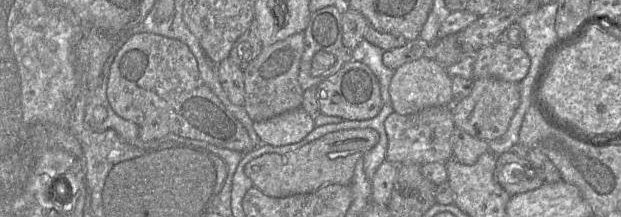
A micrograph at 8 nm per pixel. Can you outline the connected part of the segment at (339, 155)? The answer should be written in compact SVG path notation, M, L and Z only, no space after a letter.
M371 128L332 132L285 154L263 154L247 163L244 172L255 188L273 198L312 193L328 184L350 185L357 160L378 140Z

